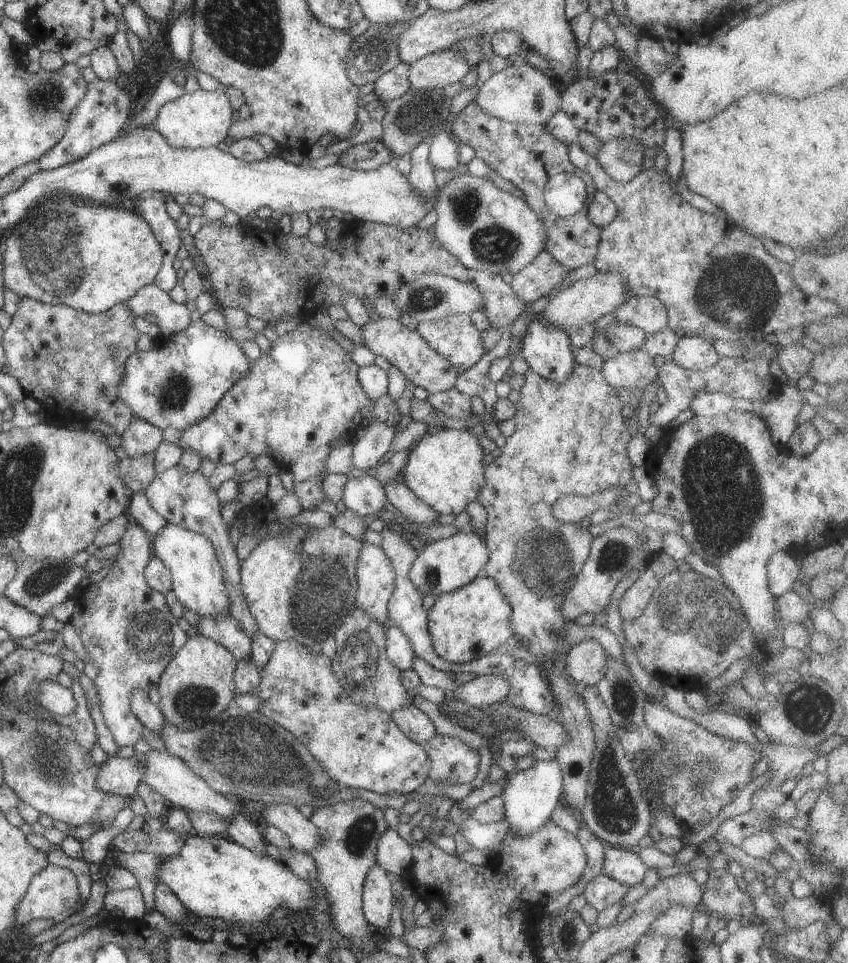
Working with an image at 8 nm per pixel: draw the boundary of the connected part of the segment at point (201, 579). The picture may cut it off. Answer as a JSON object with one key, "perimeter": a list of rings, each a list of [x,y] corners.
{"perimeter":[[[167,522],[165,527],[152,537],[152,552],[154,556],[163,560],[170,570],[172,590],[188,610],[200,617],[217,617],[229,613],[231,604],[223,579],[223,568],[217,559],[212,541],[206,535]]]}

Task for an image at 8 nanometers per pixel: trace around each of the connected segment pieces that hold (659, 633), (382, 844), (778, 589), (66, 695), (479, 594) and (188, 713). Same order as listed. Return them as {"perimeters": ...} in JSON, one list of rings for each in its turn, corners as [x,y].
{"perimeters":[[[[676,570],[668,573],[658,583],[646,608],[637,619],[622,620],[622,628],[627,644],[635,650],[642,668],[658,683],[689,689],[705,689],[707,683],[723,674],[729,666],[740,658],[757,653],[758,642],[751,631],[739,598],[722,581],[716,581],[690,571]]],[[[388,828],[378,839],[375,854],[377,863],[391,876],[401,875],[406,868],[410,868],[412,847],[400,837],[395,828]]],[[[788,550],[775,552],[767,562],[769,591],[777,598],[792,589],[792,584],[801,577],[801,569]]],[[[42,681],[34,688],[37,692],[36,700],[39,702],[39,706],[46,707],[54,715],[69,715],[77,708],[72,689],[64,688],[56,681]]],[[[476,577],[456,590],[439,594],[427,616],[436,654],[451,663],[462,664],[506,647],[514,636],[511,612],[511,604],[490,577]]],[[[200,634],[191,636],[174,655],[158,681],[162,698],[157,707],[166,723],[180,730],[194,730],[230,710],[236,697],[234,675],[237,661],[221,643]]]]}

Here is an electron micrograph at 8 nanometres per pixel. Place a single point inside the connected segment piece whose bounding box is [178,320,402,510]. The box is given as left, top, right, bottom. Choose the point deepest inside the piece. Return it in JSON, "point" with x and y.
{"point":[295,400]}

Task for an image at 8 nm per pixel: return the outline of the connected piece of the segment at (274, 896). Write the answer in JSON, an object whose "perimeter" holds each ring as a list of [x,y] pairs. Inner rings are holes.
{"perimeter":[[[227,835],[188,836],[178,854],[160,862],[157,882],[166,884],[187,910],[201,919],[265,922],[271,919],[275,908],[286,907],[289,915],[299,910],[308,912],[316,899],[316,882],[298,877],[284,862],[251,852]]]}

